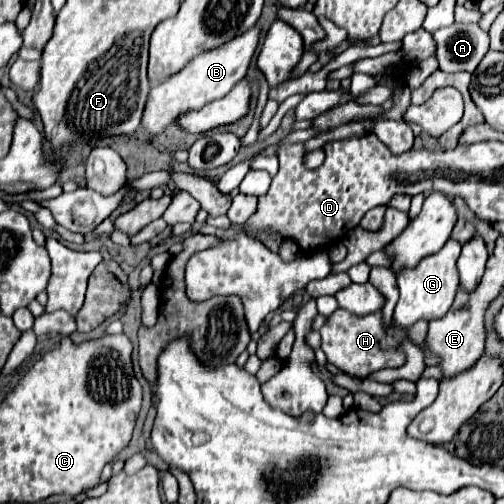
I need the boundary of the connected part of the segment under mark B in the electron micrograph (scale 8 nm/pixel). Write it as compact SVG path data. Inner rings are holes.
M257 22L255 28L249 28L243 32L243 36L229 40L229 44L223 44L223 48L213 48L211 52L201 52L183 68L183 72L177 72L175 76L167 78L165 82L159 82L151 88L149 100L143 112L143 126L147 132L163 132L167 126L171 126L177 116L181 116L187 110L199 110L203 104L209 104L211 100L221 98L227 94L239 80L245 78L249 62L257 50L261 36L261 24Z

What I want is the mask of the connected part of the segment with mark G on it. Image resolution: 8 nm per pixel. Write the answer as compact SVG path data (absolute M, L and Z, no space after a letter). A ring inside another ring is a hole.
M449 238L447 244L437 254L423 258L415 268L405 268L403 272L397 272L399 302L395 306L393 320L399 326L411 326L417 320L431 320L447 314L459 286L459 272L455 266L459 254L461 254L461 244Z

